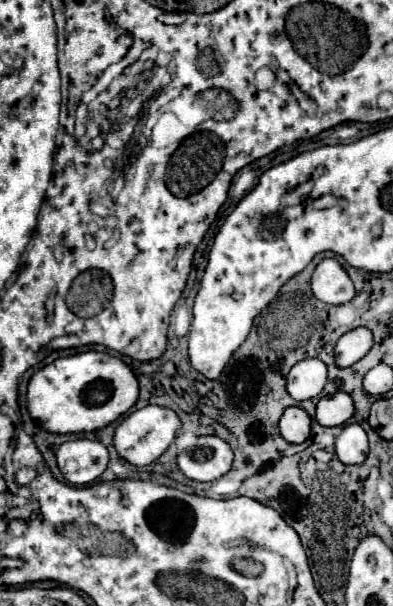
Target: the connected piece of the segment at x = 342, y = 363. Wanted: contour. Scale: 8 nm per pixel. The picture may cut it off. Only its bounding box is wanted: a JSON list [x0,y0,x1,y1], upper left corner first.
[335,328,373,368]

